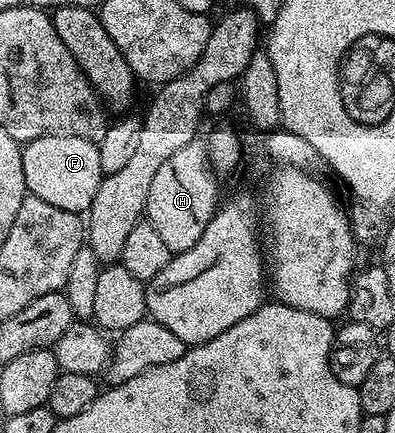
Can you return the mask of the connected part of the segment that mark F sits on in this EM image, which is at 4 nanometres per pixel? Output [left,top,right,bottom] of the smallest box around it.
[21,136,103,213]

